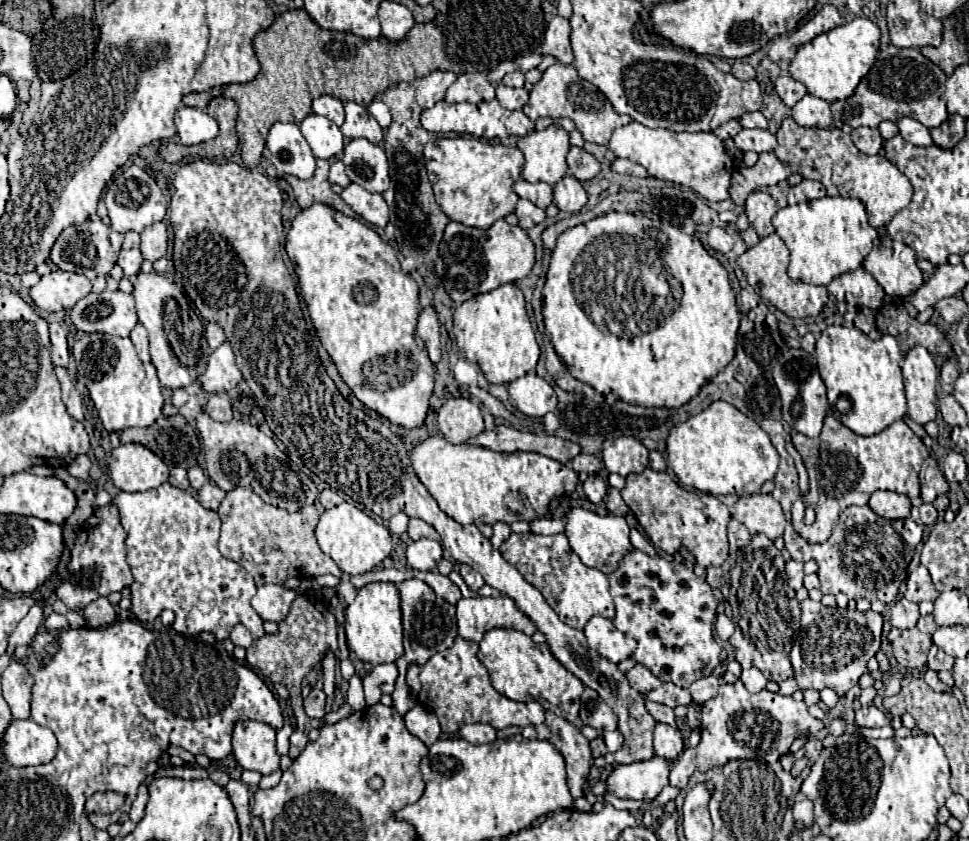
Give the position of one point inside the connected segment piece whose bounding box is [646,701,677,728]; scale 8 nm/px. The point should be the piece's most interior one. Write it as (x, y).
(660, 712)

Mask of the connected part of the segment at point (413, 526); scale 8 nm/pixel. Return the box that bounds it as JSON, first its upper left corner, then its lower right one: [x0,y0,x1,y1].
[408,519,440,541]

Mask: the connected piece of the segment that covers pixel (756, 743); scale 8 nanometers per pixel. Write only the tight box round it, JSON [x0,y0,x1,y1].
[670,681,824,789]

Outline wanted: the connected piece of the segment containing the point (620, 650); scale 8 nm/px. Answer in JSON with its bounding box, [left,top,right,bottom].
[584,615,636,663]

